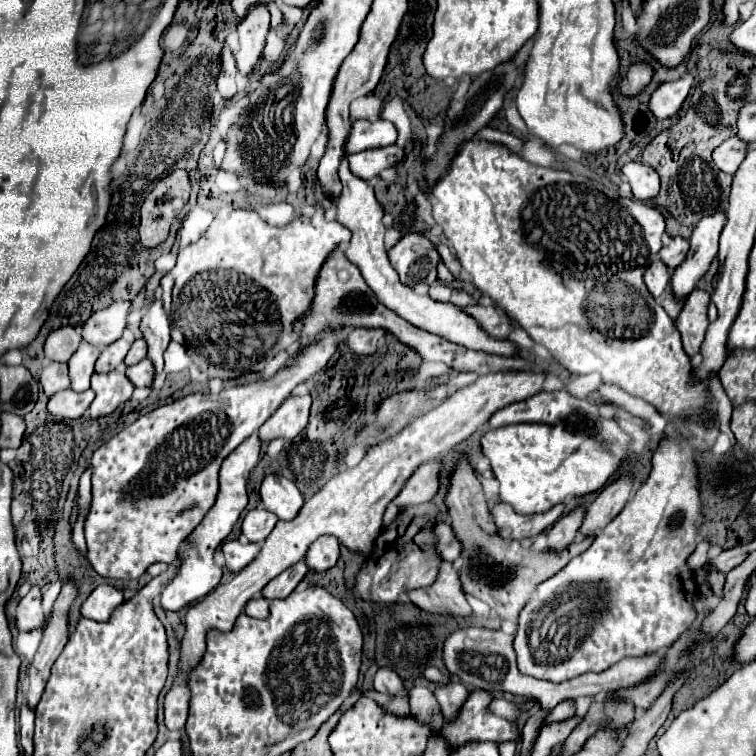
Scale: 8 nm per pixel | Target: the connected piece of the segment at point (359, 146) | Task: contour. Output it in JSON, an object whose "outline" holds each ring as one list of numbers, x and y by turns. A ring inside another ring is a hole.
{"outline":[[358,119,352,123,344,149,346,149,346,153,358,153,364,149,386,147,386,145,394,145,396,137,398,137,398,131,390,121]]}

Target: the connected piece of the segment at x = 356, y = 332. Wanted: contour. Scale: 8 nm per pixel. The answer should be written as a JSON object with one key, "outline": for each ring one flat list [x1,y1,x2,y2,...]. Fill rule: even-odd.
{"outline":[[354,327,348,333,346,343,358,355,372,355,376,351,378,341,386,335,386,329,368,329,368,327]]}

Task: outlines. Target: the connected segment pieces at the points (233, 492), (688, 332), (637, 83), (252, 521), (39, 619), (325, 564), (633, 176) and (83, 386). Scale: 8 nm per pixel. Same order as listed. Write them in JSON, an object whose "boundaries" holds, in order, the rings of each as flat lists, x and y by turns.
{"boundaries":[[[252,435,240,447,236,447,236,451,232,455,228,455,228,459,224,459,222,469,220,469,220,491,218,491,216,503,212,505,208,515,184,539,184,543,178,549,178,573,174,575,172,583,168,583,168,587,160,595,160,603,162,603,164,609,178,611,178,609,202,599,220,583,222,569,214,563,214,551,230,535,232,525,238,521,240,513,244,511,244,507,248,503,246,477,256,467,256,463,260,461,260,445,262,445,260,437]],[[694,289,684,305,684,311,680,313,676,327,682,335,682,343,684,343,684,351,694,357,696,349,700,349,702,339,704,339,704,331,708,325,708,303,710,303,710,295,706,291]],[[636,61,628,67,628,73,618,81,616,89,620,95,626,97,636,97,654,77,654,67,644,63,644,61]],[[252,509,246,513,246,517,242,521,242,533,252,543,264,543,266,537,272,533,276,521,278,521,276,515,272,515,270,511]],[[32,587,26,597,20,599,16,609,16,627,18,631,32,631,42,627,44,611,42,611,42,593,40,587]],[[324,535,320,537,316,543,312,543,312,547,306,553,306,565,310,571,320,573,320,571,328,571,336,565,340,555,340,543,336,537]],[[628,161,622,167,622,173,626,175,628,183,632,185,632,193,638,201,650,201,658,195,660,179,658,179,658,173,652,167,648,167,644,163]],[[80,343,76,353,70,357,68,367,70,367,70,381,74,391,86,391,90,389,90,377,94,373,94,363,100,355,100,349,90,345,90,343]]]}

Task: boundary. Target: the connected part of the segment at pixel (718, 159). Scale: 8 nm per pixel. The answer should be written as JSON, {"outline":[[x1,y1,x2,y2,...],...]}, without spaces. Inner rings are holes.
{"outline":[[730,137,728,141,724,141,714,149,712,159,720,171,734,175,740,163,744,161,744,155,746,155,746,143,740,143,740,139]]}

